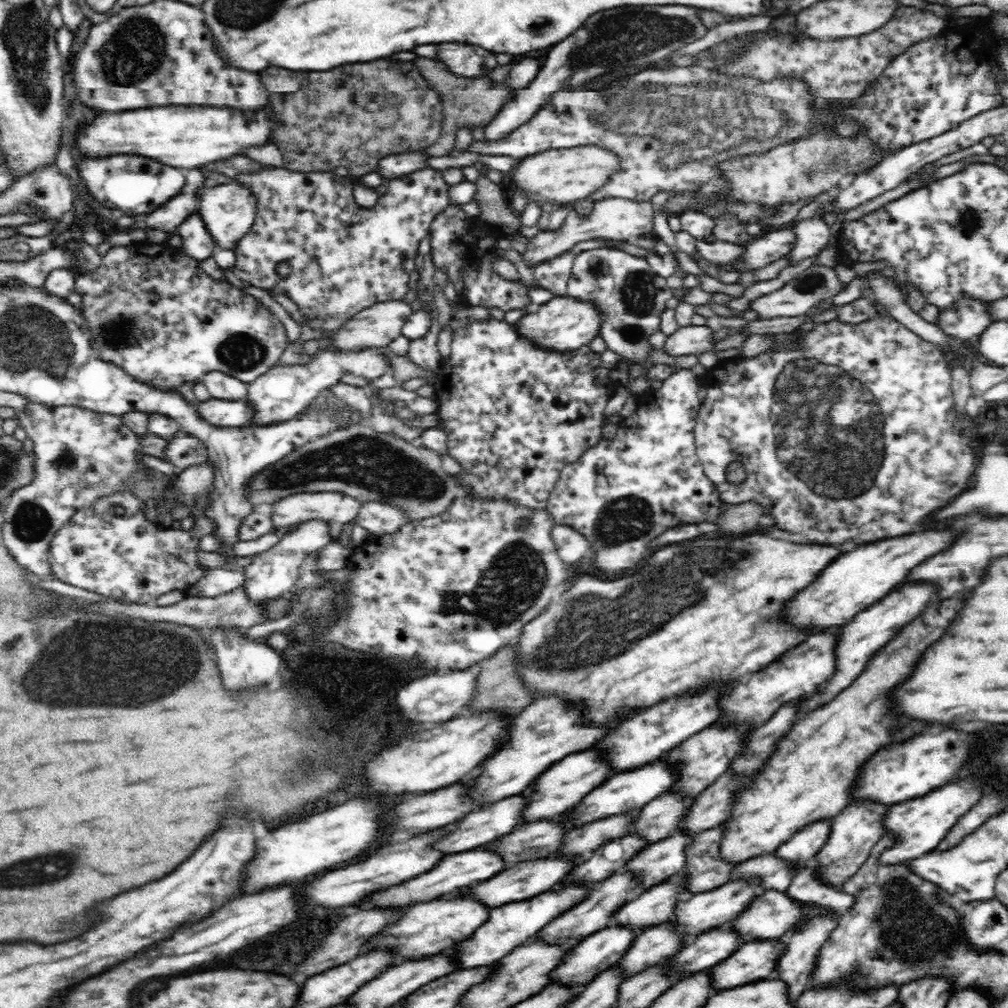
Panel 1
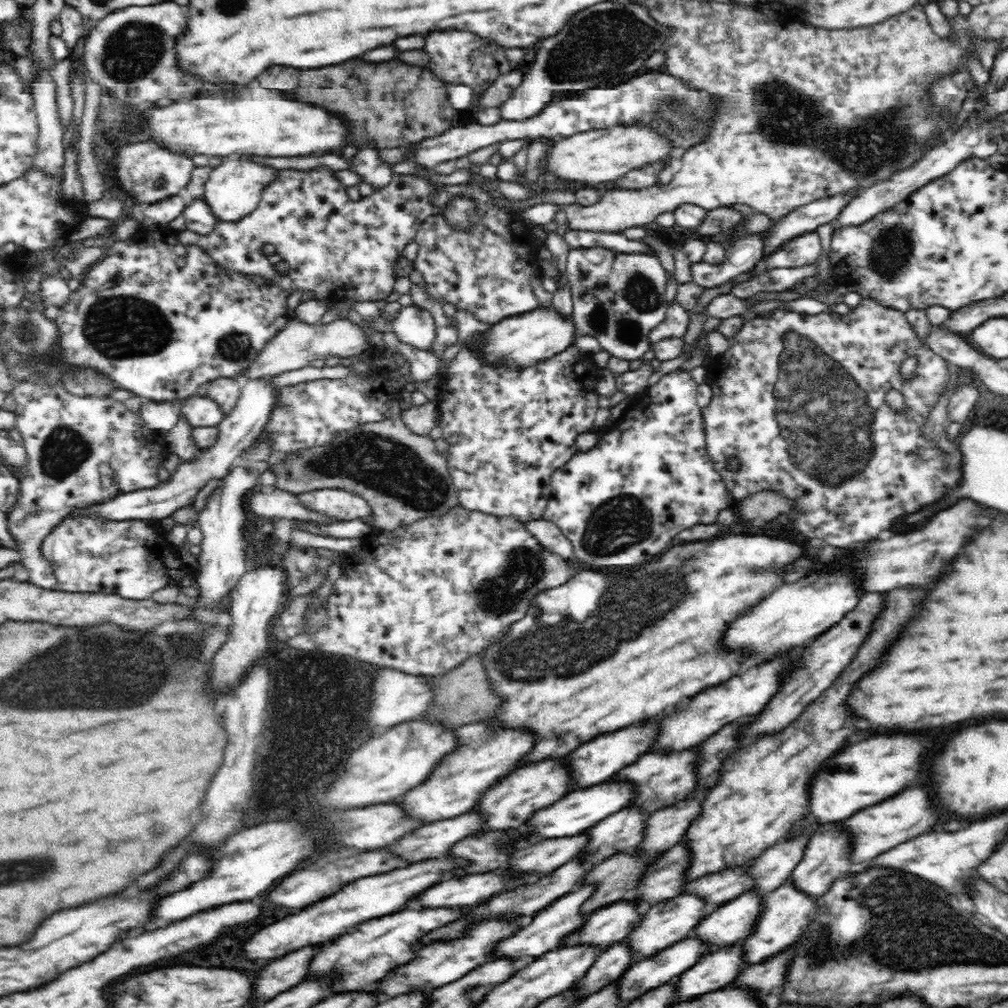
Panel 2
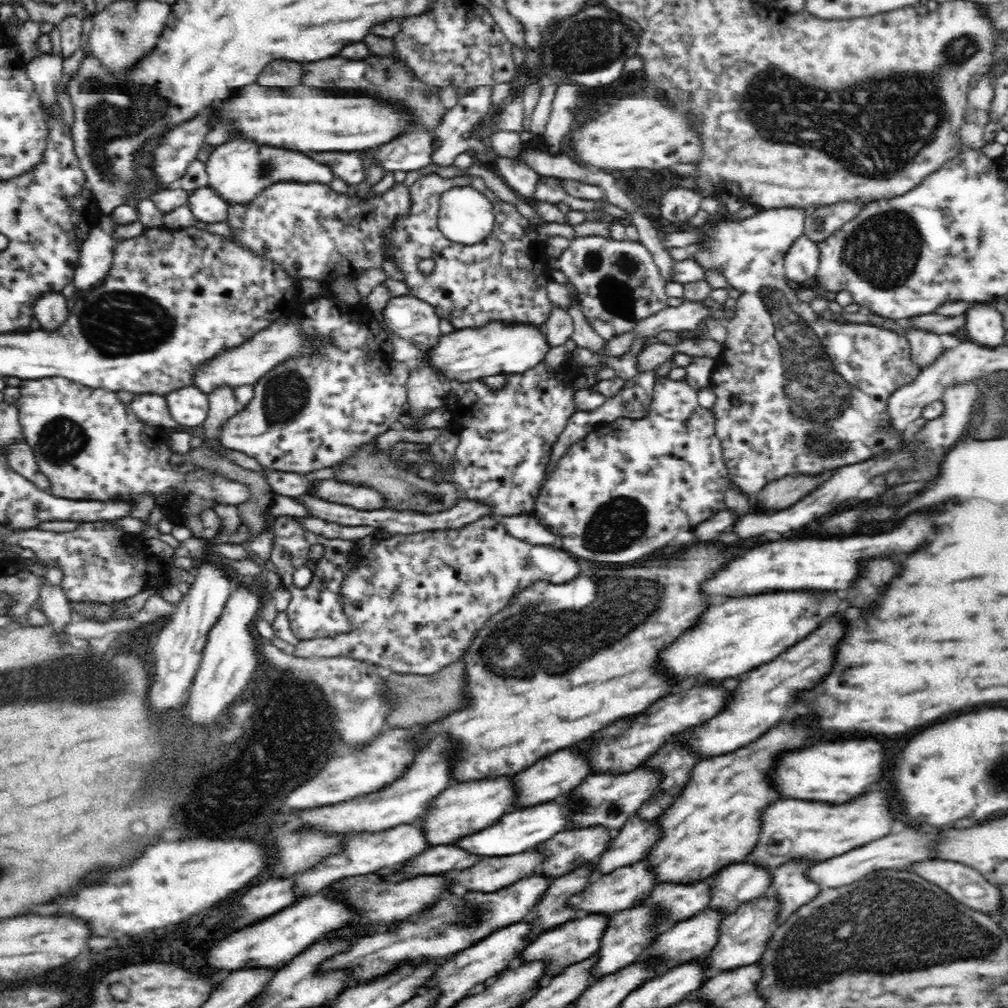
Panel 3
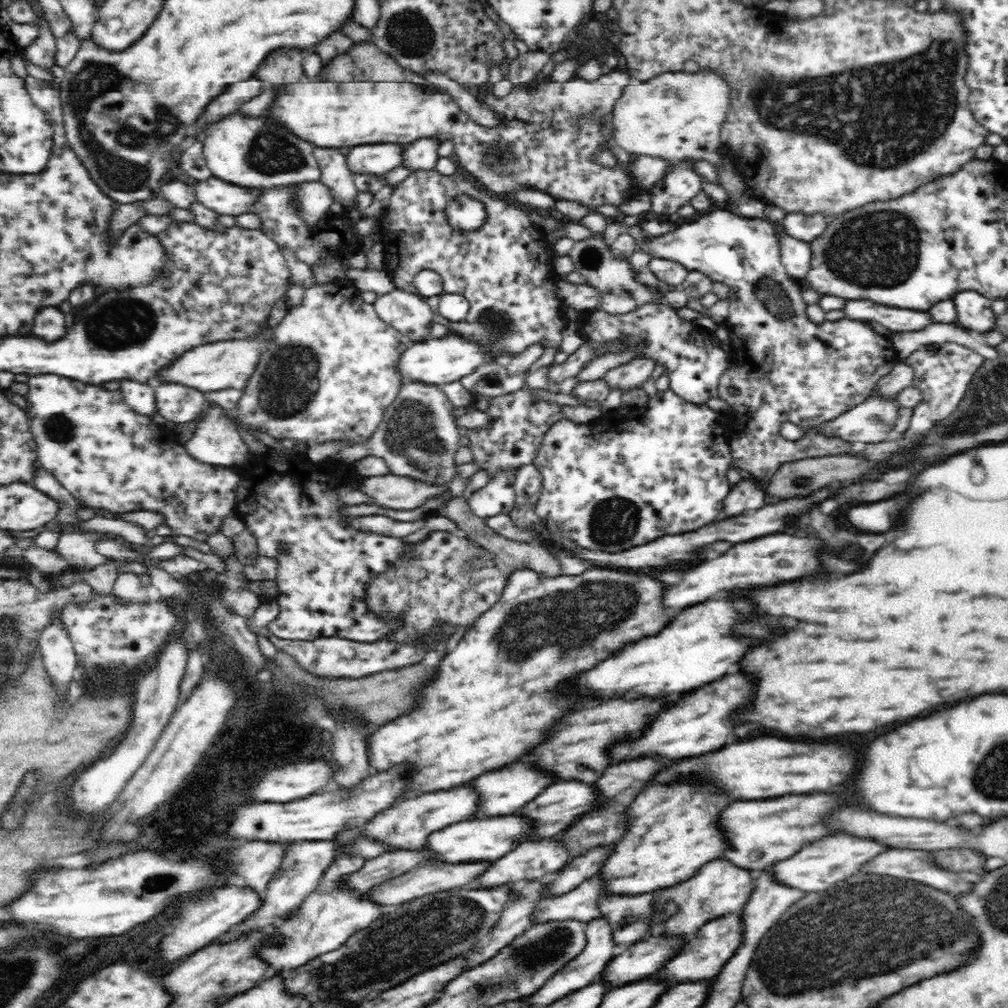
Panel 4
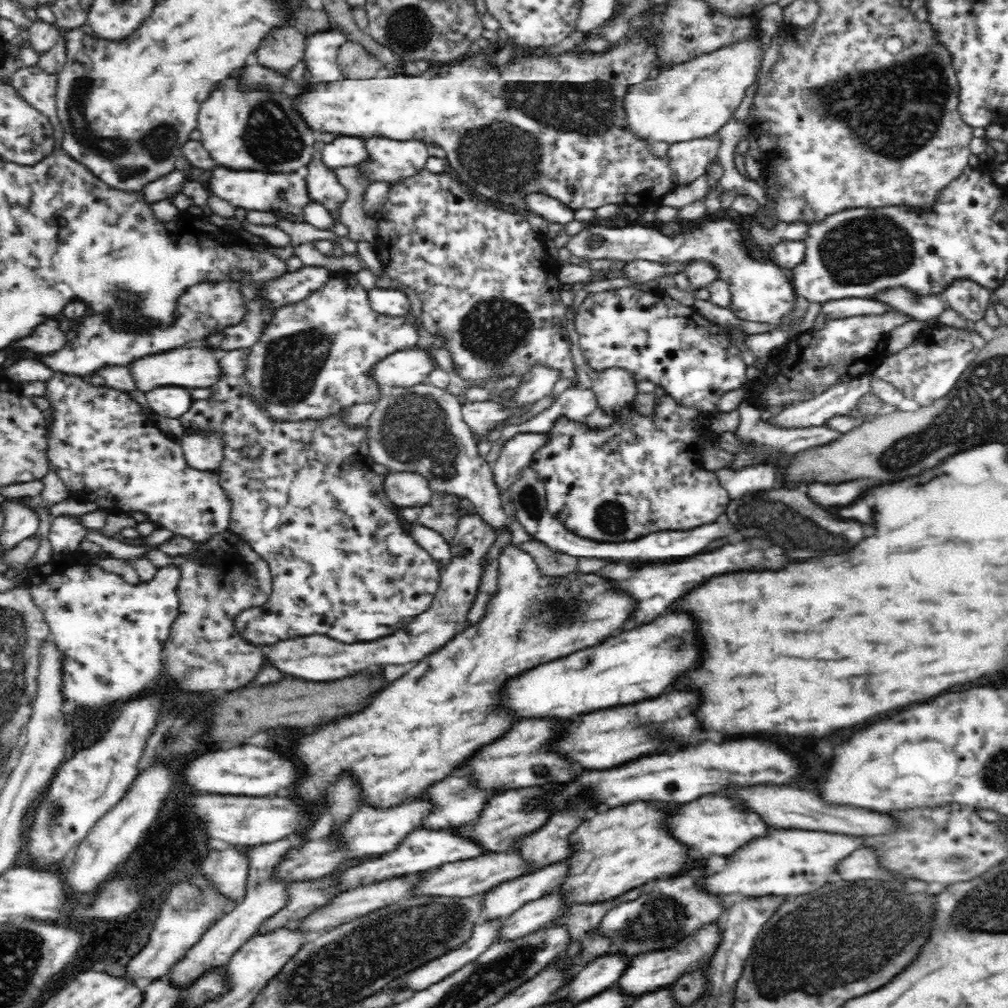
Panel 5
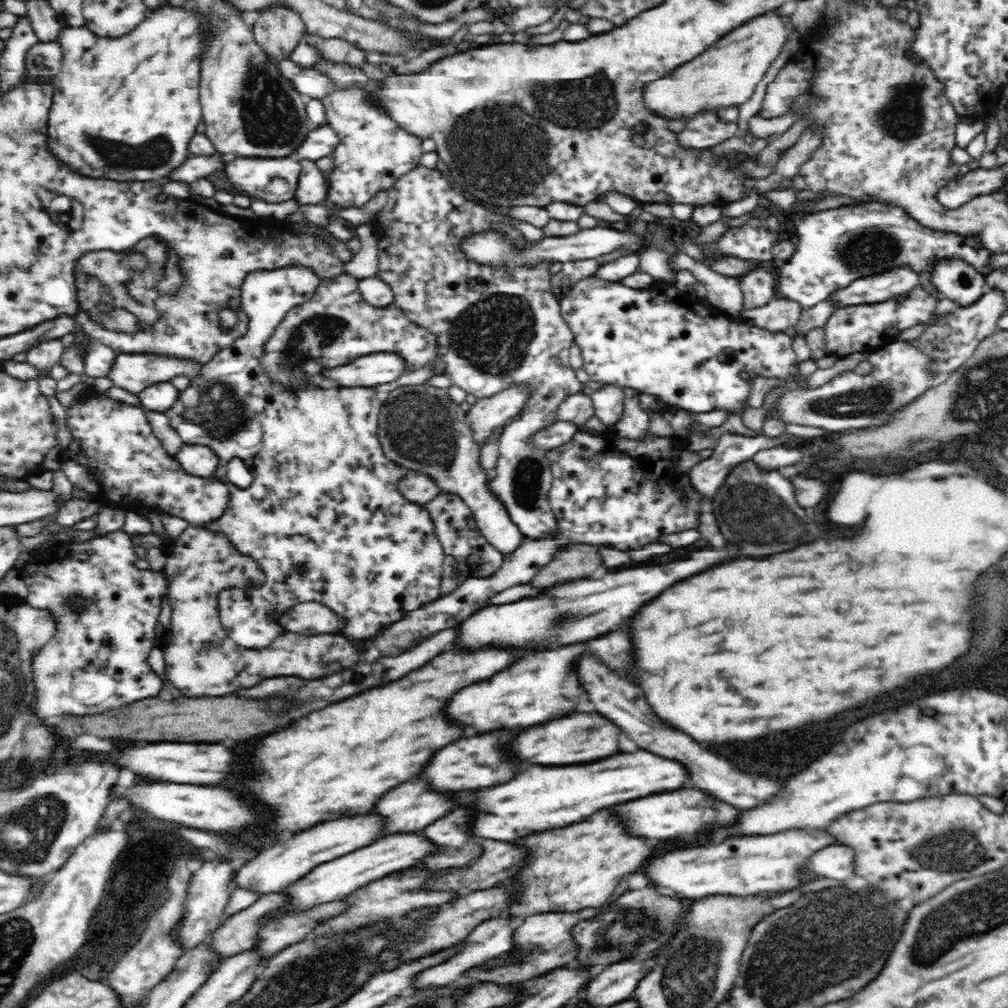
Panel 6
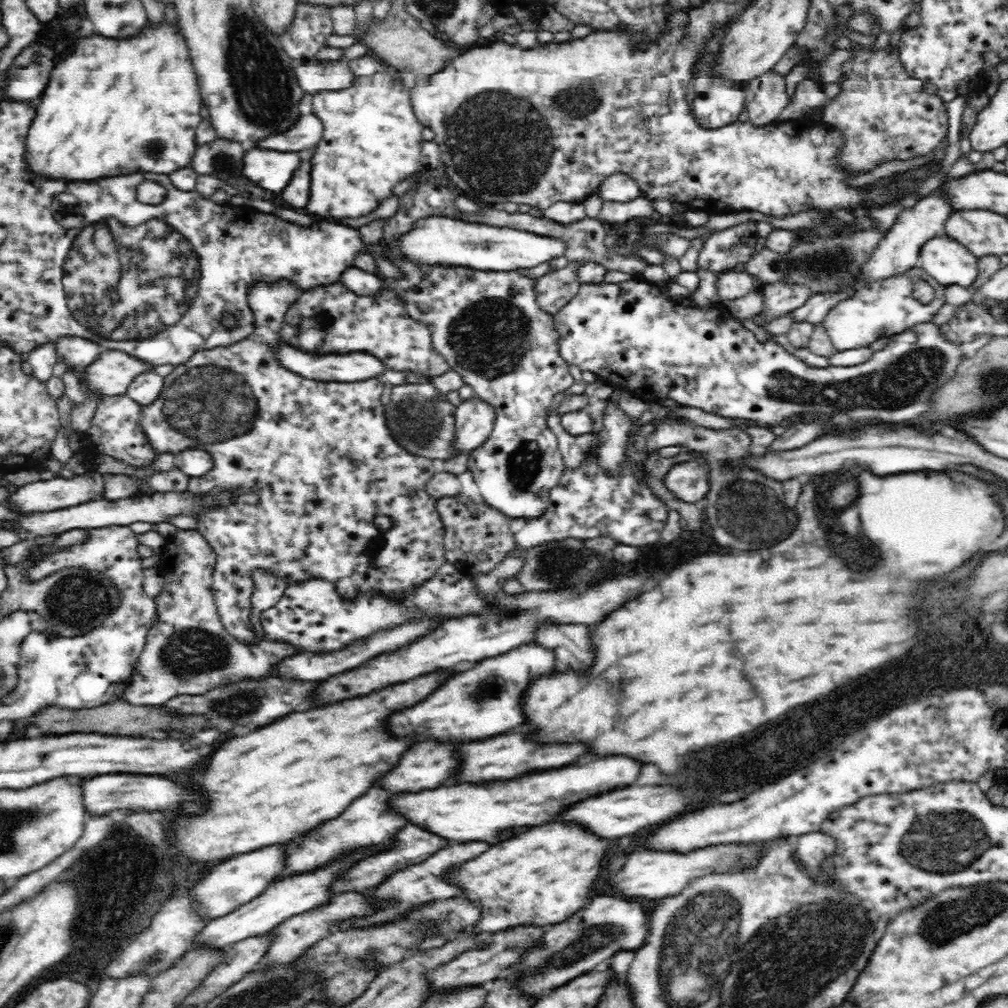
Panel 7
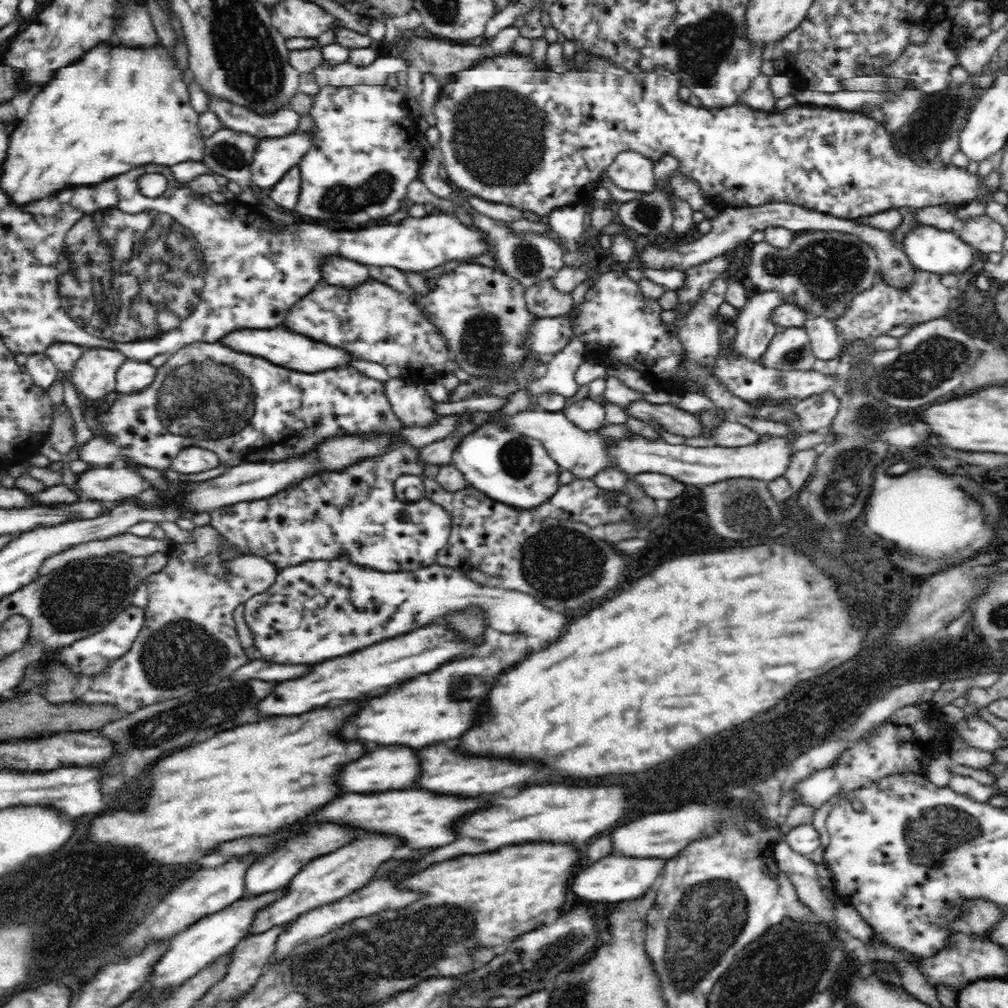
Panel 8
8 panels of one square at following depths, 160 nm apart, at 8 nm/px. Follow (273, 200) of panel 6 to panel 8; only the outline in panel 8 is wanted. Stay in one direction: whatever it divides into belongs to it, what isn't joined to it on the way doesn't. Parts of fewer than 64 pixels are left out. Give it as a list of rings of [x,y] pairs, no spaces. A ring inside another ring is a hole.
[[[297,131],[282,138],[260,140],[250,166],[253,184],[271,189],[286,172],[298,166],[311,144],[308,135]]]

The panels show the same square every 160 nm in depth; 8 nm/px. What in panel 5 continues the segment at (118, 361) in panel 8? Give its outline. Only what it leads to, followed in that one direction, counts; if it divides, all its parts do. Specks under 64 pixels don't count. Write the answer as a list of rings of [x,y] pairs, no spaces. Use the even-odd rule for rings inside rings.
[[[203,343],[192,344],[182,348],[170,349],[168,352],[153,353],[150,356],[139,358],[131,363],[131,376],[135,386],[142,392],[150,392],[162,386],[179,386],[190,388],[210,388],[214,385],[220,368],[217,355],[221,352],[211,350]]]

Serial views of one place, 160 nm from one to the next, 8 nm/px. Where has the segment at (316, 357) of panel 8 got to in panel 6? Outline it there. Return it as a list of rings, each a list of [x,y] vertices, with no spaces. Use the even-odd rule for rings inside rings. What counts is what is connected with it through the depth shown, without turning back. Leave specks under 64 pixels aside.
[[[375,352],[358,357],[347,365],[338,365],[333,369],[323,369],[320,375],[325,381],[340,387],[375,387],[378,384],[390,384],[406,373],[407,363],[394,352]]]

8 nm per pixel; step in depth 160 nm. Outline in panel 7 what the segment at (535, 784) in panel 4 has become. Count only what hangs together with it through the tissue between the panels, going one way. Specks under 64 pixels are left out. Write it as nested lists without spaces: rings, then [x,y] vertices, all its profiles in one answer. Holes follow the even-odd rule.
[[[370,788],[362,798],[354,800],[342,816],[330,820],[330,822],[323,822],[322,826],[315,826],[313,829],[307,830],[294,841],[287,841],[286,844],[283,844],[283,872],[276,877],[276,880],[316,870],[316,868],[330,864],[338,856],[348,854],[358,848],[391,841],[408,822],[402,818],[402,815],[396,816],[394,812],[386,812],[386,800],[390,800],[390,796],[392,796],[392,792],[386,792],[380,788]]]

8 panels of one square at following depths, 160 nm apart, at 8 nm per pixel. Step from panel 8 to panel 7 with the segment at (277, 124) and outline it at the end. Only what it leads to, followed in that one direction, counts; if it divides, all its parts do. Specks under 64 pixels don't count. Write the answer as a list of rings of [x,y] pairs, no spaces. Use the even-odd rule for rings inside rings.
[[[314,114],[302,116],[291,129],[272,135],[257,144],[258,148],[278,152],[296,152],[316,148],[323,137],[323,122]]]

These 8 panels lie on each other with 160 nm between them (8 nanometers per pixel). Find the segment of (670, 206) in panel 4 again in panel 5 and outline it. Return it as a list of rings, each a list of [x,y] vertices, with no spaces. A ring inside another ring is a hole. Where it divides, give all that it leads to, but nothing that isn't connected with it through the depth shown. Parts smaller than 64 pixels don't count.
[[[716,135],[705,139],[694,139],[669,146],[670,168],[679,186],[692,184],[706,173],[708,164],[716,157],[720,139]]]

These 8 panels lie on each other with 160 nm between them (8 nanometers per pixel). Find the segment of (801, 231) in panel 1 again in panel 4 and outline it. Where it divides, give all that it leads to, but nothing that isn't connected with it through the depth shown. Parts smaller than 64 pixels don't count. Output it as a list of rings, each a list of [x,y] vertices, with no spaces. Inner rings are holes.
[[[782,235],[779,238],[781,263],[785,266],[786,274],[792,279],[804,280],[811,269],[812,251],[809,242]]]

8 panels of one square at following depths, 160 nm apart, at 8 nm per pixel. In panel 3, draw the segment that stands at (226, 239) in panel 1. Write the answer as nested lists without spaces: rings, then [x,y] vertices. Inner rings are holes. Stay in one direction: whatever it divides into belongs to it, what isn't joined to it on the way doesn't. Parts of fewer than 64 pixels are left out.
[[[248,137],[230,140],[210,154],[206,162],[208,184],[227,204],[231,206],[250,205],[266,188],[274,183],[295,181],[296,183],[330,184],[336,176],[329,166],[318,164],[303,152],[294,149],[272,148],[272,146],[256,146]]]

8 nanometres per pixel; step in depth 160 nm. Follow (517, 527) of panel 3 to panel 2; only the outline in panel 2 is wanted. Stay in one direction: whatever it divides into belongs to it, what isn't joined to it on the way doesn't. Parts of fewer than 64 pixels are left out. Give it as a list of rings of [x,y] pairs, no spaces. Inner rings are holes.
[[[543,518],[531,520],[527,523],[527,530],[531,532],[542,547],[566,560],[574,558],[574,547],[572,547],[570,540],[566,538],[563,532],[559,530],[556,523]]]

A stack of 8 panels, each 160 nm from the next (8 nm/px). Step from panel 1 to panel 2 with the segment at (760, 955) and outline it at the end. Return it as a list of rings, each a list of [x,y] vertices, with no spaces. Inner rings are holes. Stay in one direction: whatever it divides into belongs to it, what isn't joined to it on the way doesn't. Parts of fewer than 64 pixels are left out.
[[[737,945],[717,948],[673,982],[677,986],[677,996],[680,1002],[688,1001],[712,991],[728,988],[747,966]]]

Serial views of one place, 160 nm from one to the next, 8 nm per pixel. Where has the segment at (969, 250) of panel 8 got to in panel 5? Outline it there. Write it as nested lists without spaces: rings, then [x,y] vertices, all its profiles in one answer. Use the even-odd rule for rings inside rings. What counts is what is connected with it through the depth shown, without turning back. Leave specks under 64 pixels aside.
[[[960,279],[943,292],[942,298],[949,308],[967,321],[978,322],[984,318],[986,309],[992,304],[990,289],[966,279]]]

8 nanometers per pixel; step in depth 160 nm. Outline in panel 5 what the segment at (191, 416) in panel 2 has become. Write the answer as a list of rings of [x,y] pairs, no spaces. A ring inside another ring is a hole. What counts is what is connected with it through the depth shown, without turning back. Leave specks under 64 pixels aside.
[[[162,386],[145,392],[146,400],[152,412],[164,418],[178,420],[190,412],[194,398],[187,388],[179,386]]]

